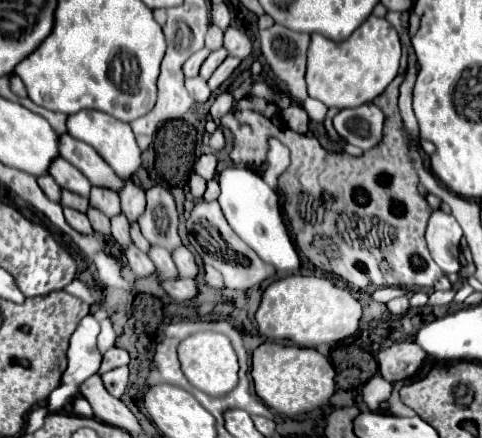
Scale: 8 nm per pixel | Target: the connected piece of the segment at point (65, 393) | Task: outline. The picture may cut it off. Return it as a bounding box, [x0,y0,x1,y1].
[49,314,101,412]

